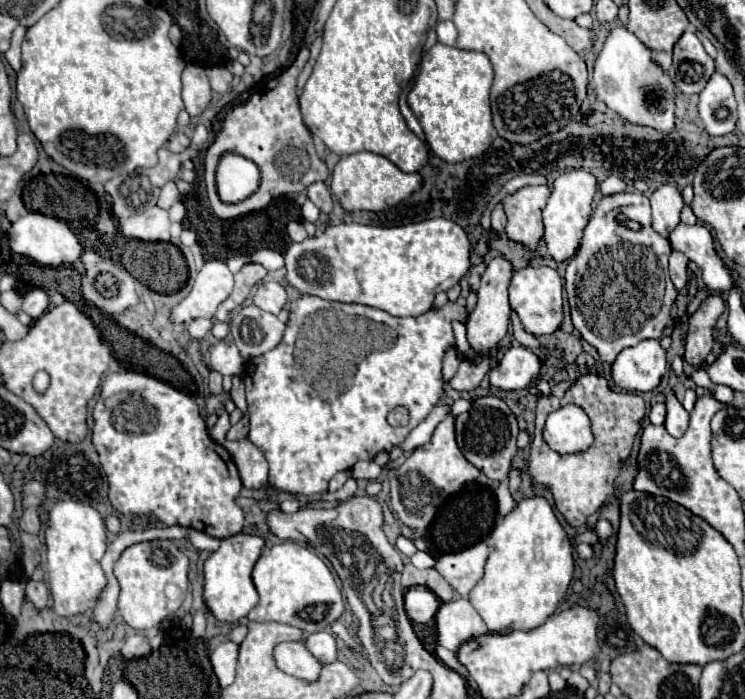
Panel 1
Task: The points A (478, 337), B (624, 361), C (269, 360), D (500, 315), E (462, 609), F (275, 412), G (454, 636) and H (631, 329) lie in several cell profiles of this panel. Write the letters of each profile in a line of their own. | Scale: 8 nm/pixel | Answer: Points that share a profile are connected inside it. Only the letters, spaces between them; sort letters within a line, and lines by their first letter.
A D
B
C F
E G
H

